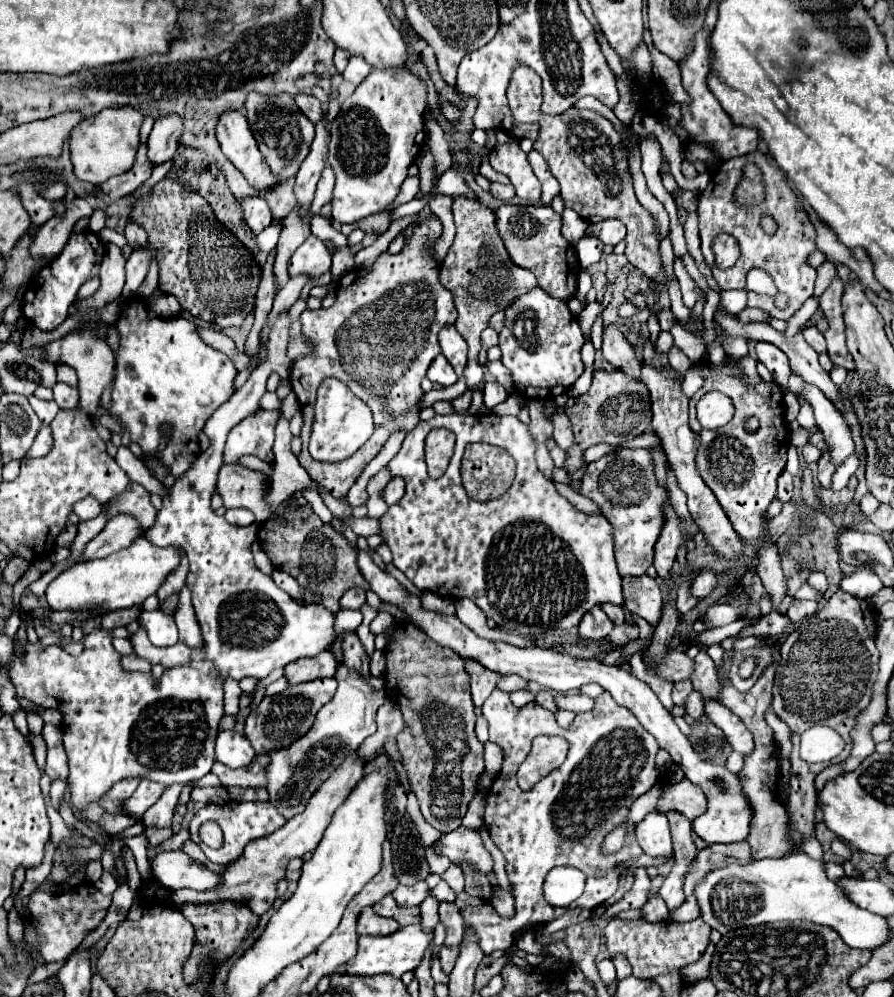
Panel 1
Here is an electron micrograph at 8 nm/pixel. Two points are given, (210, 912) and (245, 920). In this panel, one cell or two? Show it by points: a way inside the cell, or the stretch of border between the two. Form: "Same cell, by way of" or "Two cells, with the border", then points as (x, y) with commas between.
Same cell, by way of (210, 913), (232, 911)

